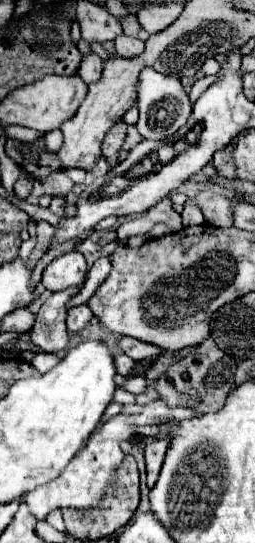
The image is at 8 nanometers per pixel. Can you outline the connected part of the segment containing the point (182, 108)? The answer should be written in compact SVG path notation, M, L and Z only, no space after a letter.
M147 67L139 75L139 85L137 85L137 109L139 109L139 121L137 121L137 131L141 133L143 139L153 139L153 141L165 141L173 137L189 119L193 105L189 101L189 95L185 93L181 81L177 77L161 75L155 69Z

